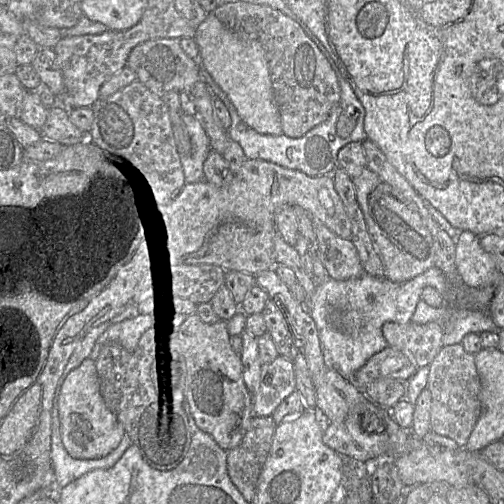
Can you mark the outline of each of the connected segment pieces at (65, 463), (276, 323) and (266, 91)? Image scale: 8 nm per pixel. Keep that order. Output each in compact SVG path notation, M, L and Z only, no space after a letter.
M53 400L50 444L51 462L58 491L92 470L113 467L128 447L132 445L131 439L125 433L118 446L105 457L99 459L75 459L66 452L63 446L60 427L58 401Z
M269 299L261 314L266 323L267 332L276 345L278 354L294 361L299 350L294 344L293 335L282 310L272 299Z
M207 14L196 28L194 40L202 65L227 95L241 121L260 134L283 134L268 64L260 44L229 30L213 14Z

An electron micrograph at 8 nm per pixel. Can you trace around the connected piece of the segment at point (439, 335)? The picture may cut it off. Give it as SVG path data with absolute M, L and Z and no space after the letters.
M387 322L382 334L391 347L411 360L417 368L429 366L442 349L444 327L442 323L430 322L404 324Z

